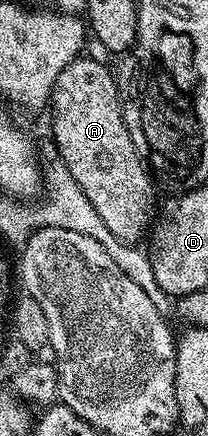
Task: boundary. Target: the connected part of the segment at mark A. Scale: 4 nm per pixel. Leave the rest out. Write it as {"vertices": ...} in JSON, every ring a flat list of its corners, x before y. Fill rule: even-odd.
{"vertices":[[86,54,71,61,59,74,47,108,53,111,51,139,57,144,58,152,75,182,82,188,99,217,103,218,104,225,126,245,136,245,139,242,137,240,144,241,155,219,154,177,137,151,135,142,131,142,131,134,125,125,125,114,121,110,121,97,117,95,114,69,108,64,93,61]]}

